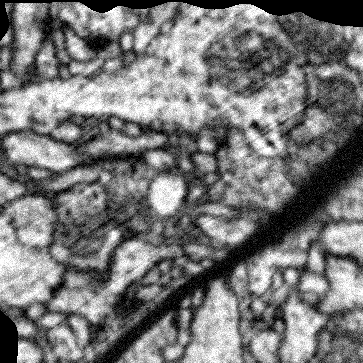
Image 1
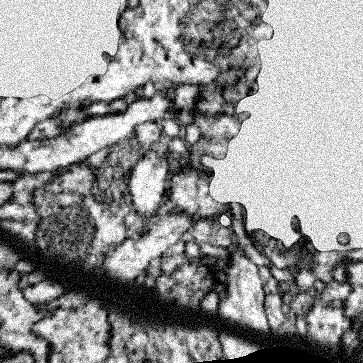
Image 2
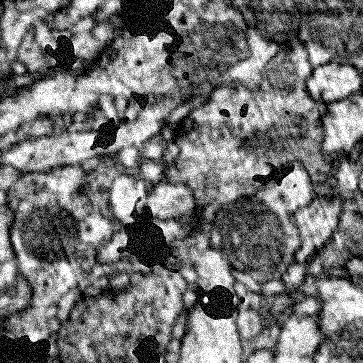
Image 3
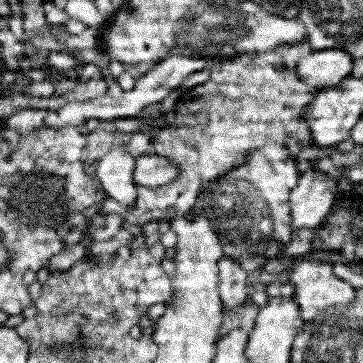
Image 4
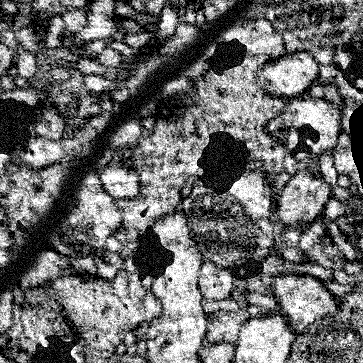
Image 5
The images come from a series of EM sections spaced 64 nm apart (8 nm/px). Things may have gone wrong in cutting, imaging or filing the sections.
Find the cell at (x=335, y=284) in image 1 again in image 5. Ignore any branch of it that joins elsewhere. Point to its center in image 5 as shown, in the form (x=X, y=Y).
(x=303, y=298)

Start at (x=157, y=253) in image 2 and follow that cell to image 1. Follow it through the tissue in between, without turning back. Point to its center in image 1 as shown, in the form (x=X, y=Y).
(x=89, y=293)

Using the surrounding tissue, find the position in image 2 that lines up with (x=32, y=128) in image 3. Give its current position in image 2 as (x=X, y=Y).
(x=44, y=129)

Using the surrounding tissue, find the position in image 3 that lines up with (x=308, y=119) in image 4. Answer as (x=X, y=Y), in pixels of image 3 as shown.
(x=312, y=138)

